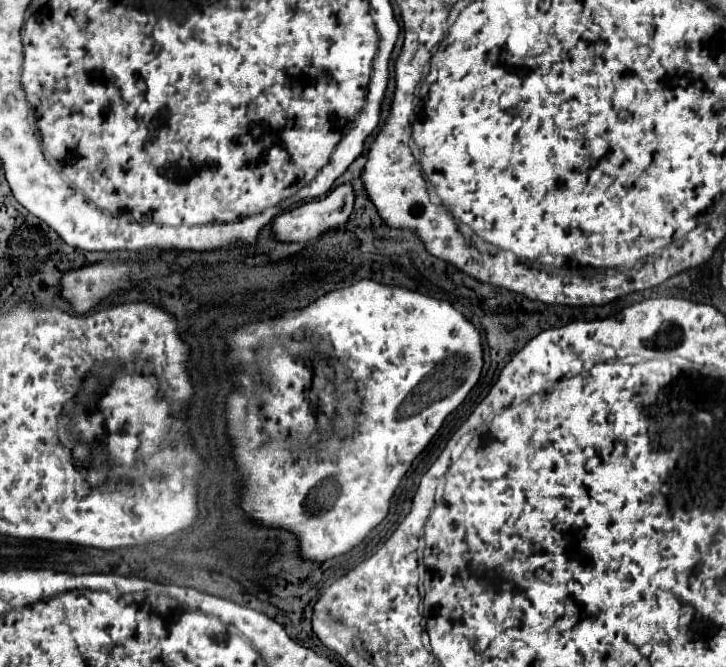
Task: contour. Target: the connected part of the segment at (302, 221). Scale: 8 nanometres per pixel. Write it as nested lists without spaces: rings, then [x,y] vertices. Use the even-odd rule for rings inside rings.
[[[345,182],[341,186],[337,186],[335,190],[331,190],[329,194],[325,194],[323,198],[319,200],[311,200],[291,212],[285,212],[285,214],[279,214],[273,222],[273,234],[277,240],[283,240],[283,242],[305,242],[305,240],[311,240],[315,238],[317,234],[325,232],[325,230],[331,230],[331,228],[339,228],[343,226],[351,212],[353,212],[353,202],[355,202],[355,194],[353,194],[353,186],[351,182]]]

